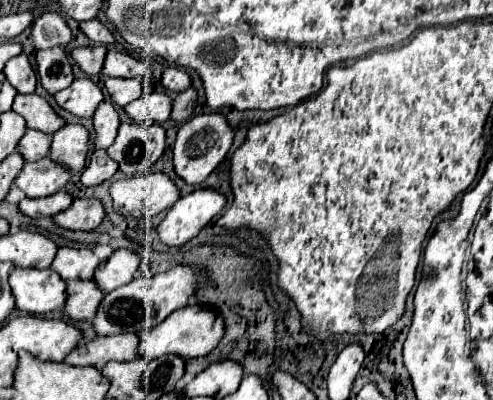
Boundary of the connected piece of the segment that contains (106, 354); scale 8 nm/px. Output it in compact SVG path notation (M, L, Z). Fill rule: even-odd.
M120 333L96 337L90 343L80 343L68 357L66 363L84 365L106 365L108 361L132 361L138 357L138 333Z

